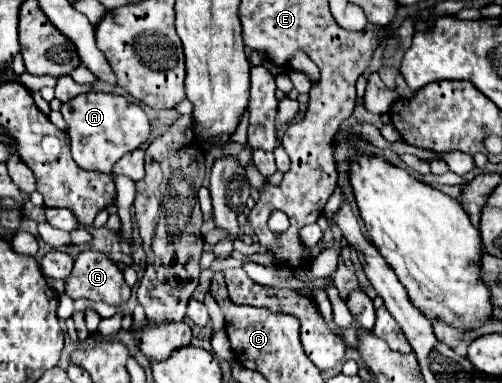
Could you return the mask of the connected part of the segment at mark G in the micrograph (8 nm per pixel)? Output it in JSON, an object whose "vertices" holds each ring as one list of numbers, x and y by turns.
{"vertices":[[86,250,76,256,64,286,72,300,86,298,92,302,122,306,130,298,130,286,124,282,122,270,108,258,108,254,96,250]]}

